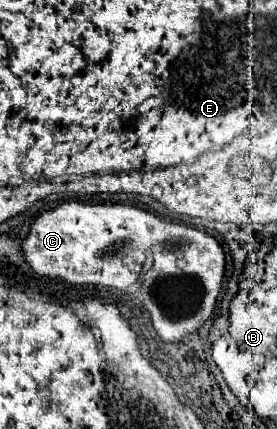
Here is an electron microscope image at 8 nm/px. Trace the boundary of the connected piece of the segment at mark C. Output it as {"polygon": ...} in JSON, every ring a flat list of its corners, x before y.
{"polygon":[[63,202,33,220,27,236,21,240,21,254,39,276,61,278,69,284,109,286,131,294,145,306,155,332,167,344,169,340,181,340,183,336,197,332,207,320,213,318,225,276,225,254,215,238,201,230,161,220,151,212,126,204]]}

